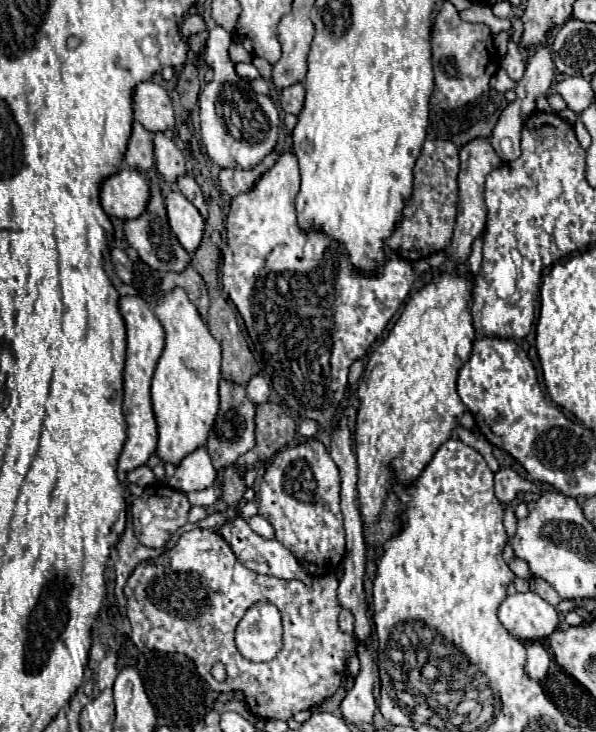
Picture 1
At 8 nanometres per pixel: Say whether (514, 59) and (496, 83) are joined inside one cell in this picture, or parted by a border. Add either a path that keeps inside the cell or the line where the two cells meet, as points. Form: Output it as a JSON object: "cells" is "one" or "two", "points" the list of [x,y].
{"cells":"two","points":[[501,67],[509,74],[509,77],[511,77],[511,79],[514,79],[517,82]]}

